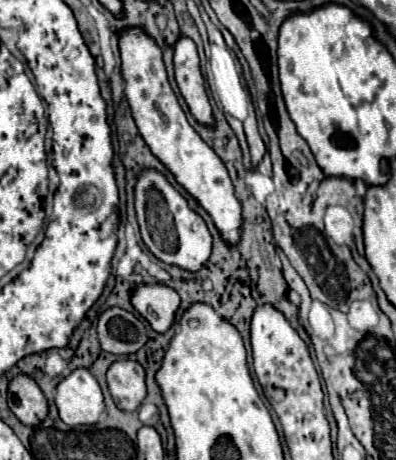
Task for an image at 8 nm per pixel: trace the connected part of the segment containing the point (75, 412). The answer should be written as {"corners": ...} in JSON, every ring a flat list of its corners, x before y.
{"corners":[[75,369,57,385,55,403,61,421,71,427,95,425,105,413,103,391,87,369]]}

